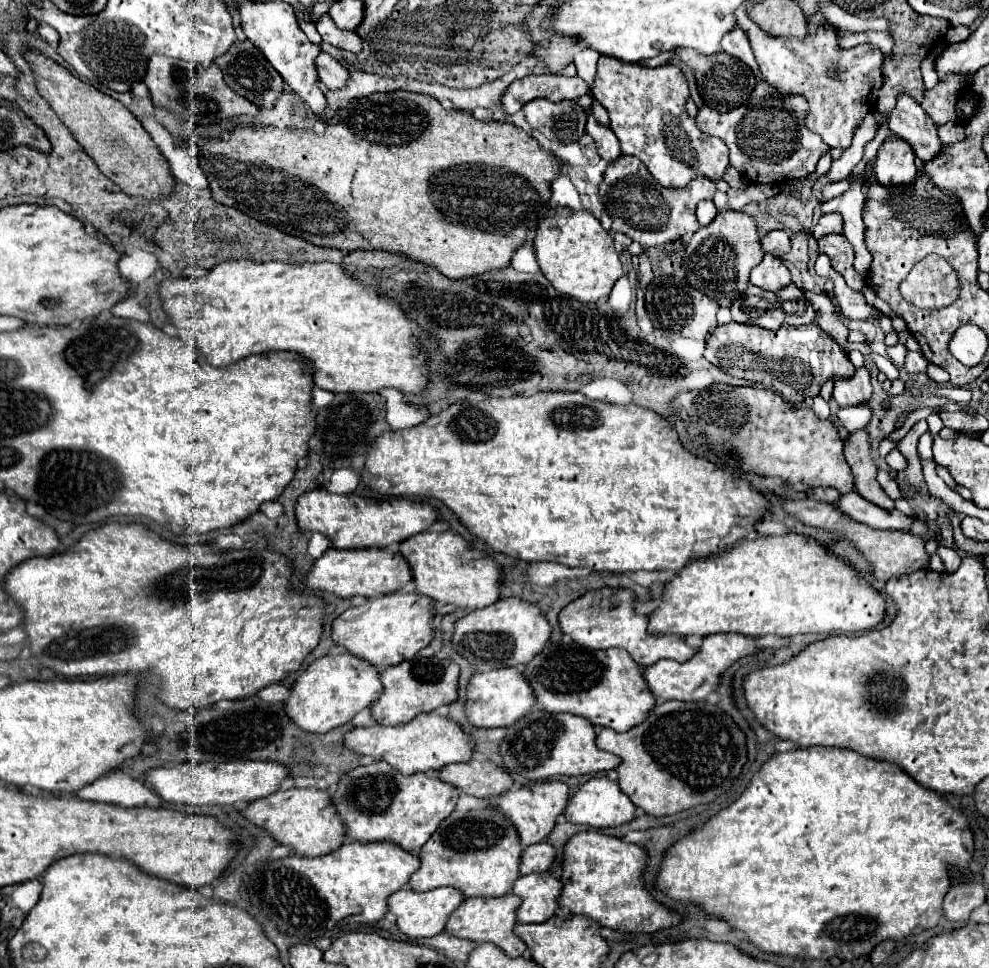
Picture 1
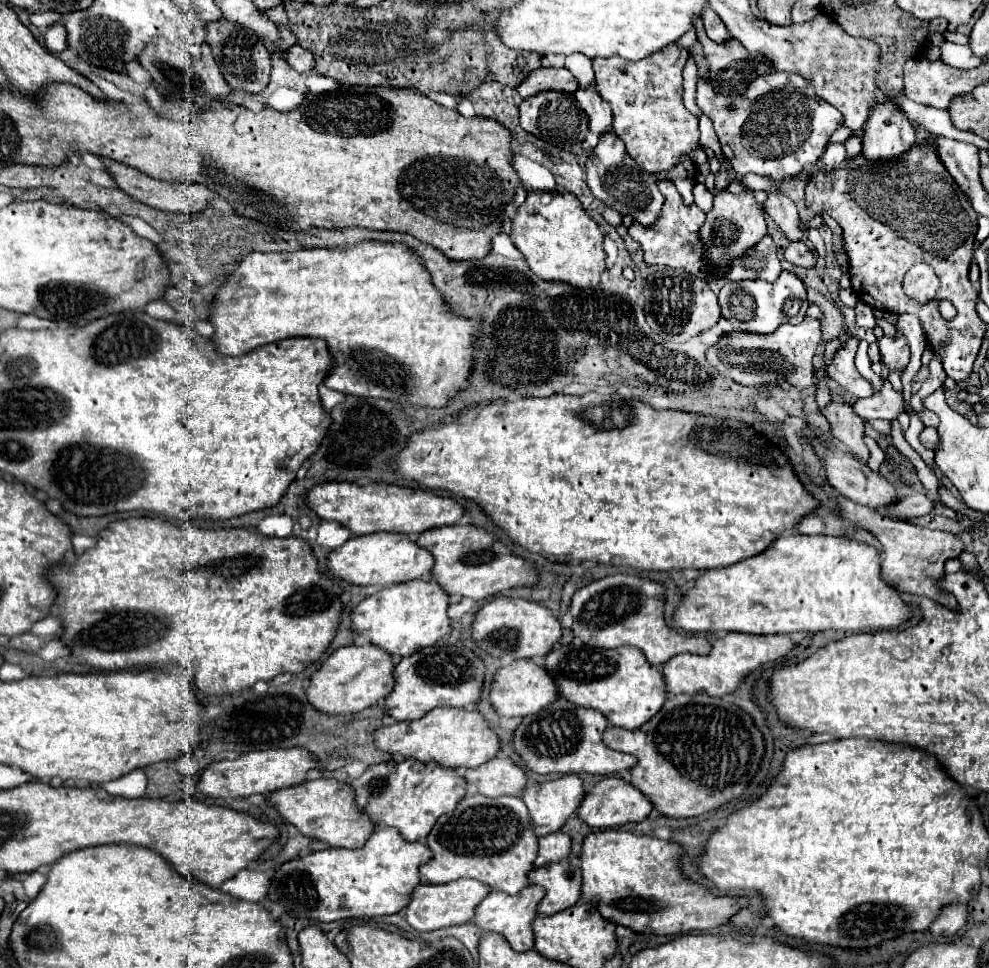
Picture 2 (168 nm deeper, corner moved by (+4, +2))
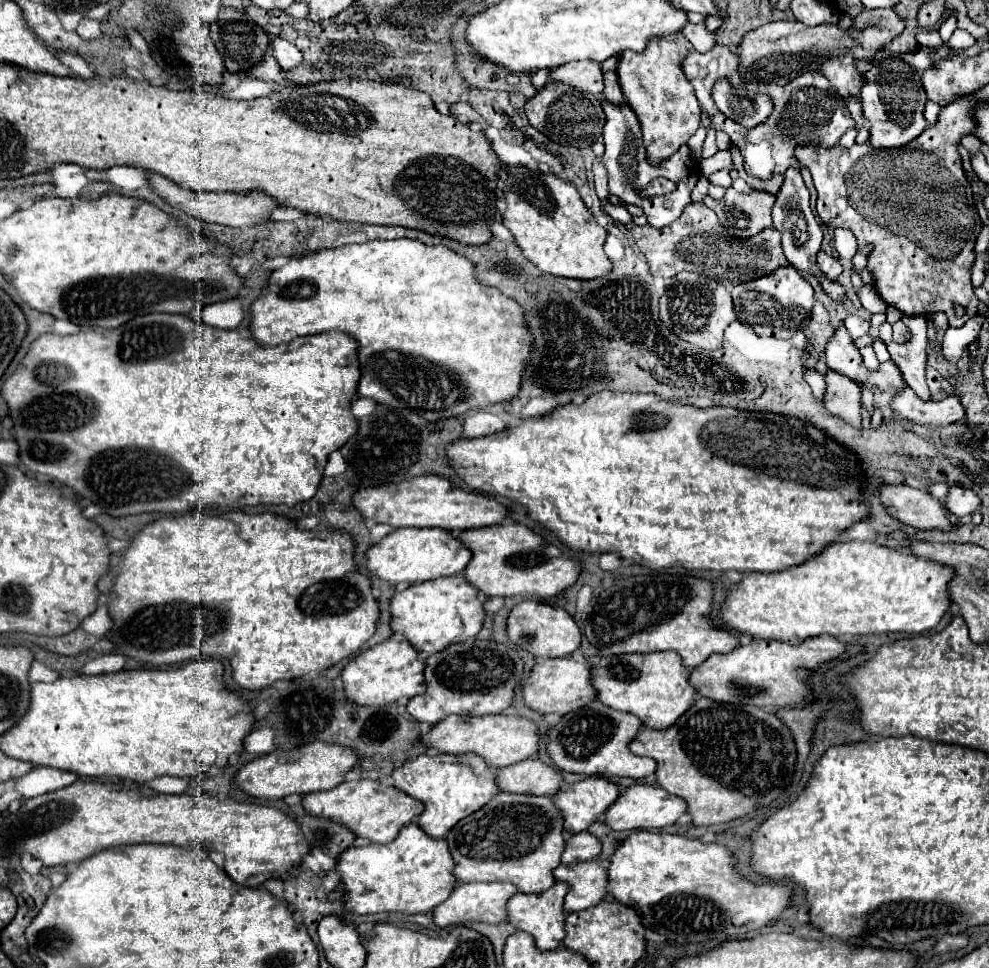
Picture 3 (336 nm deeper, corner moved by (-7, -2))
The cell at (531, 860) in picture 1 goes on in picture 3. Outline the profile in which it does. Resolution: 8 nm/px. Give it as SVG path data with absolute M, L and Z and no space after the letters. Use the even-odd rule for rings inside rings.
M580 832L576 836L570 836L566 840L566 848L562 854L562 862L564 864L572 864L572 862L586 862L586 860L594 860L600 854L600 842L588 834L588 832Z

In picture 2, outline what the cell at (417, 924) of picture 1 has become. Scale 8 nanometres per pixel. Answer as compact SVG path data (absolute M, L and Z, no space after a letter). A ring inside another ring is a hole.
M455 880L449 884L421 884L413 896L407 908L403 908L403 916L407 922L419 930L419 932L431 932L445 926L465 924L471 922L475 916L475 908L493 892L491 886L479 882L479 880Z

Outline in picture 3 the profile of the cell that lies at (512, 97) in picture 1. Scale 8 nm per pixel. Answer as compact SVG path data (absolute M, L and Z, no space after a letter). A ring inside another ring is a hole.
M568 62L558 66L552 72L552 82L568 82L568 86L576 86L578 90L586 90L592 94L602 92L604 78L600 74L600 64L596 62Z

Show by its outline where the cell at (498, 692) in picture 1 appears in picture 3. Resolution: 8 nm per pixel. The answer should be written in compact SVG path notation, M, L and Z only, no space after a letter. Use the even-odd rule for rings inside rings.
M548 658L534 664L528 678L522 684L522 696L524 704L538 712L538 714L558 714L564 716L572 710L582 708L584 704L592 702L596 698L596 692L590 684L590 666L578 664L572 658Z

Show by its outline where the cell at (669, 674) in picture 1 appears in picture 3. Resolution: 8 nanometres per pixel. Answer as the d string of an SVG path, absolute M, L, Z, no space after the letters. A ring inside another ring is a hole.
M828 634L806 638L798 646L782 640L752 640L728 654L712 654L690 672L688 680L700 696L712 698L714 702L754 704L772 710L778 706L802 706L802 696L806 698L808 694L808 686L804 686L808 670L814 670L820 662L836 658L842 652L844 644Z

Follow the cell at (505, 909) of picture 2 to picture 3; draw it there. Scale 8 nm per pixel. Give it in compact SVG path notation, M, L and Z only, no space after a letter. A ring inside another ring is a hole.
M556 882L552 888L548 888L546 892L540 894L522 894L518 892L516 896L512 896L506 904L508 910L508 918L506 922L512 924L514 928L528 932L534 938L534 944L538 950L556 950L564 938L564 918L566 912L562 908L564 896L568 892L568 886L564 882Z

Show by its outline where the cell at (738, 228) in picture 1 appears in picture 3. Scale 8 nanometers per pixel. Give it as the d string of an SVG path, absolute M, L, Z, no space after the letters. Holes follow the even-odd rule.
M728 188L724 198L706 198L704 204L718 214L720 224L724 224L730 236L750 238L764 228L772 228L774 196L768 192L738 194L734 188Z

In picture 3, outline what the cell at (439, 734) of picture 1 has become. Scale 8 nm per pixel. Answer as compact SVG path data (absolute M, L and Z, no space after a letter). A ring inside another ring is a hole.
M514 714L488 716L448 716L438 722L428 734L420 736L420 744L440 754L468 754L474 752L492 768L502 768L526 760L538 752L538 728L532 720Z

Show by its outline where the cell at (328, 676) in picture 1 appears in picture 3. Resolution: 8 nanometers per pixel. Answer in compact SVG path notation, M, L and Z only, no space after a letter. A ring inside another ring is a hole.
M386 640L362 650L340 672L346 698L358 706L384 706L398 698L412 698L424 694L424 656L420 656L406 640Z

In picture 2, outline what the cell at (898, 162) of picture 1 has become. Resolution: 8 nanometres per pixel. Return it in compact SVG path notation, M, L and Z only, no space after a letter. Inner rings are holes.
M895 98L877 100L863 126L863 156L867 160L889 160L909 150L915 140L915 128Z

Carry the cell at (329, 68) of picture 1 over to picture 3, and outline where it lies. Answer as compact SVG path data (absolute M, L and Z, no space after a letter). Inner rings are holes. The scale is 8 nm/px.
M282 38L274 40L274 56L284 70L294 70L296 66L302 64L302 52L294 44Z

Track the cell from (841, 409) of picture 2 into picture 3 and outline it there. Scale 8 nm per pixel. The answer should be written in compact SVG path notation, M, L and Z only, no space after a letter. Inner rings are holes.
M828 370L826 374L826 394L824 394L824 406L836 414L838 418L844 418L850 426L856 426L862 430L862 406L860 406L860 386L852 382L850 378Z

